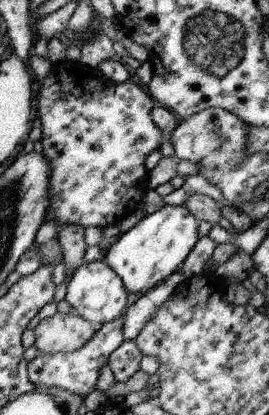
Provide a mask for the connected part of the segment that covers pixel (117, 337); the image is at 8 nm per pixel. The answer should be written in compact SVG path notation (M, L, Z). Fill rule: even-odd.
M124 315L97 329L91 340L83 345L83 348L73 352L40 354L28 363L28 379L35 388L45 385L49 388L61 388L83 397L88 396L96 389L101 367L108 365L113 351L116 351L125 341L123 325Z

